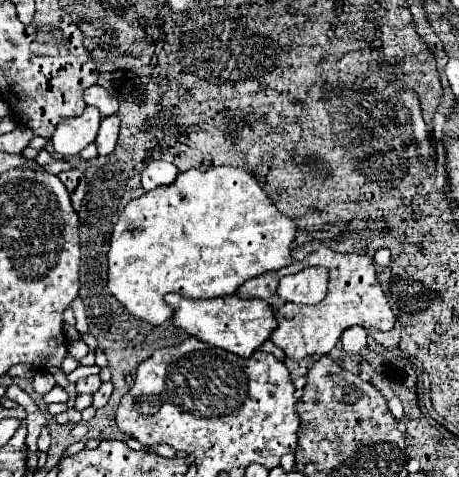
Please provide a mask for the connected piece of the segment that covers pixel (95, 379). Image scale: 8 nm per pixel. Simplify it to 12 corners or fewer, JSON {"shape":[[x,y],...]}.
{"shape":[[99,376],[77,380],[79,394],[95,394],[101,384]]}

